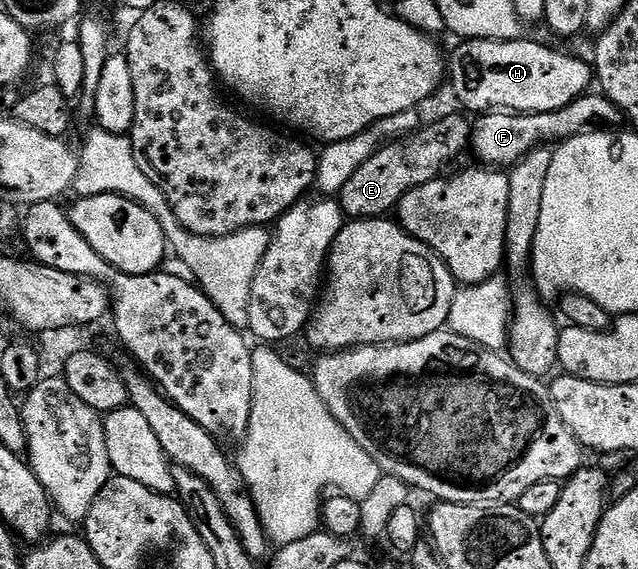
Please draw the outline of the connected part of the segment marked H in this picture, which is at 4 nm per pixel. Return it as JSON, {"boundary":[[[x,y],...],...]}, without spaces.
{"boundary":[[[464,40],[449,57],[449,85],[455,97],[475,115],[492,111],[552,113],[584,96],[593,85],[593,69],[579,57],[558,53],[535,41]]]}

